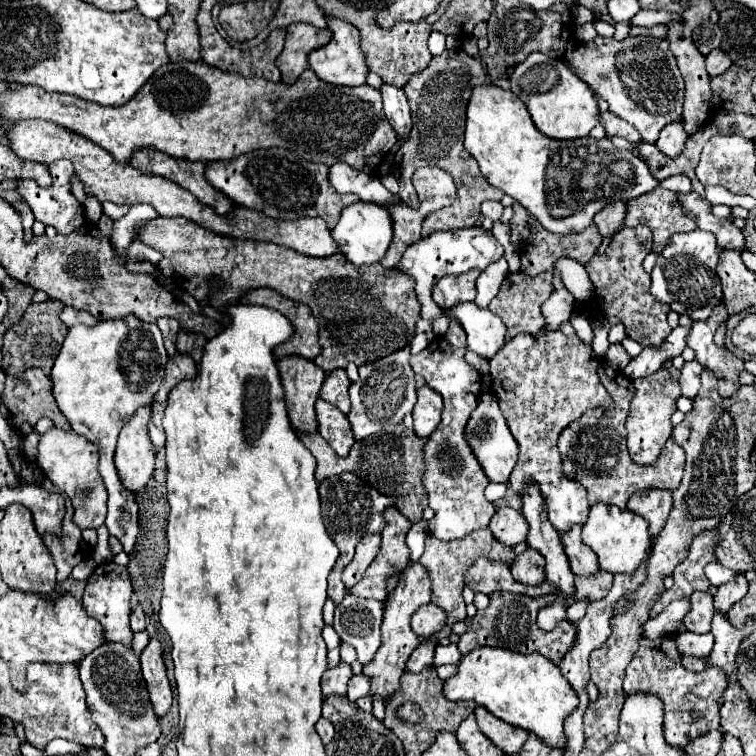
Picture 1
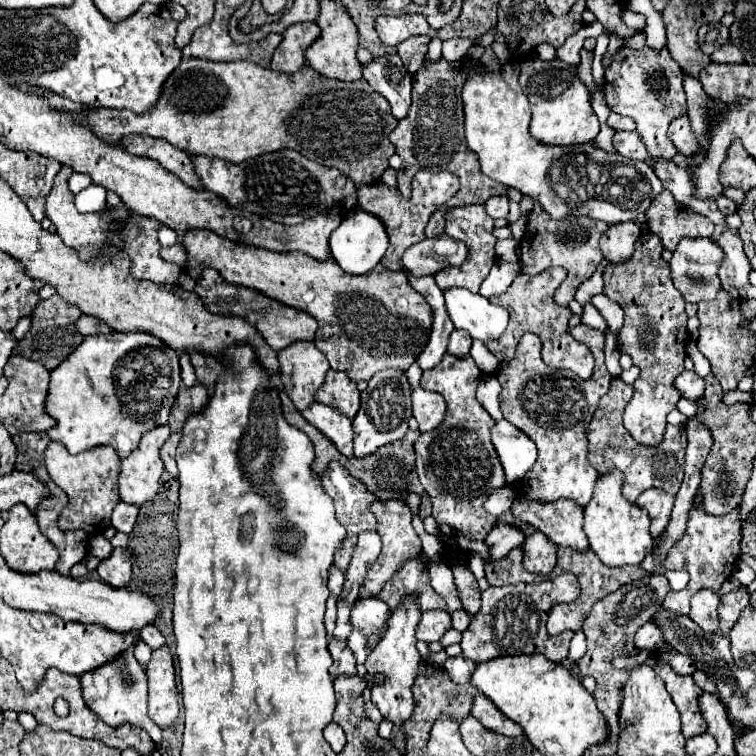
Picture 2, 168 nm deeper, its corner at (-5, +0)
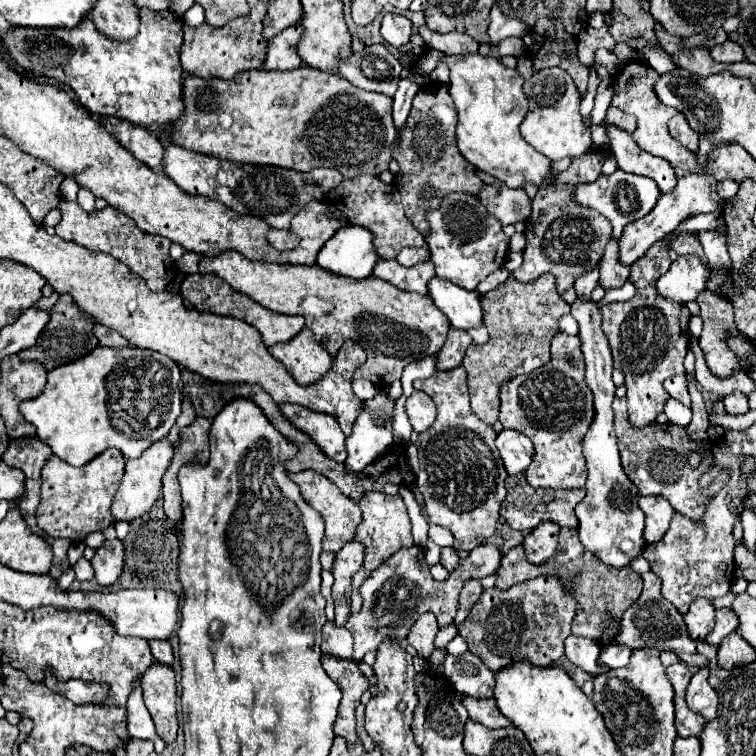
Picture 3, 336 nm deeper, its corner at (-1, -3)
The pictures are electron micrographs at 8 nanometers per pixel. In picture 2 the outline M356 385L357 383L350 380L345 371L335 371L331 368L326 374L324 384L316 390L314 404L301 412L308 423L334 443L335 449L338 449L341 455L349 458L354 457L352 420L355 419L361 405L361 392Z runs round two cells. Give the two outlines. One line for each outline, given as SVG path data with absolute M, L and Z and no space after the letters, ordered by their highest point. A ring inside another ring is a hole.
M329 369L324 384L316 390L315 402L338 409L348 419L355 419L360 410L361 392L357 383L350 380L345 371Z
M314 402L307 409L303 409L301 415L315 429L318 429L318 432L322 432L329 441L332 441L335 449L338 449L341 455L349 458L354 457L351 419L343 416L338 409L318 402Z

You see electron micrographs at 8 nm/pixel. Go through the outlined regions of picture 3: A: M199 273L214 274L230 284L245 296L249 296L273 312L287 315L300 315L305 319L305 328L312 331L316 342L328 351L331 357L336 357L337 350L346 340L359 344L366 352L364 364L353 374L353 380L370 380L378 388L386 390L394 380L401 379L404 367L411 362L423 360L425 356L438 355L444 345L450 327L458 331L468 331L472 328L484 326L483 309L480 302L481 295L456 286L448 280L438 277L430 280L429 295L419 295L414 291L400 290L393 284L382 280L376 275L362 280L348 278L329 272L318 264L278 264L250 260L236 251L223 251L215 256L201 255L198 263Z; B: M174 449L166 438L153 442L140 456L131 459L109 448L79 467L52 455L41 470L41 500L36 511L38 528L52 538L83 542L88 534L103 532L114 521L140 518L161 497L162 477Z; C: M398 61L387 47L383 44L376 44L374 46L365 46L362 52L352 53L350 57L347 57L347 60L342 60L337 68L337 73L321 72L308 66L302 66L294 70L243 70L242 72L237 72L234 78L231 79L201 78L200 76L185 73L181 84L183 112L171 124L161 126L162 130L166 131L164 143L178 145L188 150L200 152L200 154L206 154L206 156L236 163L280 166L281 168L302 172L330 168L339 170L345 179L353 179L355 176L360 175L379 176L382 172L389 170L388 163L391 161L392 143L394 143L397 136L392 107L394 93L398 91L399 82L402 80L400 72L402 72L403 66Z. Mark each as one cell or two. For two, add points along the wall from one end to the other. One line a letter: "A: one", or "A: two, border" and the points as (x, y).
A: two, border (429, 294), (429, 298), (445, 316), (446, 322), (450, 326)
B: two, border (126, 459), (122, 477), (110, 502), (110, 512), (114, 520)
C: two, border (337, 73), (354, 86), (368, 91), (378, 91), (392, 97)

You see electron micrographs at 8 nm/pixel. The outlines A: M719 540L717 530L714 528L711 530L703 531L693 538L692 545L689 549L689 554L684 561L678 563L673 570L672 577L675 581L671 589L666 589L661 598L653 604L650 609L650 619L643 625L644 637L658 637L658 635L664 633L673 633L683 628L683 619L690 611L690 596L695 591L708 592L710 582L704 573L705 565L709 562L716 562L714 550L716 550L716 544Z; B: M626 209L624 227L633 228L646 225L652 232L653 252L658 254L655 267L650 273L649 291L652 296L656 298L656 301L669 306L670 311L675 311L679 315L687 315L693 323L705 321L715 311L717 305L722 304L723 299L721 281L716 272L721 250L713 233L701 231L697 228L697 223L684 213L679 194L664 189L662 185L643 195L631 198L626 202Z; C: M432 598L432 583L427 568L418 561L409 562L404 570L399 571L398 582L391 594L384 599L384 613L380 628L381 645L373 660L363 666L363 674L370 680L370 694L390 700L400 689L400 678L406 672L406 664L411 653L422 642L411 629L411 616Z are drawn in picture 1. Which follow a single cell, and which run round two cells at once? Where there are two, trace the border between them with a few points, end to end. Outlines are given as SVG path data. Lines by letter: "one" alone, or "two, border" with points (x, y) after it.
A: two, border (689, 596), (673, 600), (658, 614), (650, 618)
B: two, border (698, 228), (677, 232), (657, 253)
C: one

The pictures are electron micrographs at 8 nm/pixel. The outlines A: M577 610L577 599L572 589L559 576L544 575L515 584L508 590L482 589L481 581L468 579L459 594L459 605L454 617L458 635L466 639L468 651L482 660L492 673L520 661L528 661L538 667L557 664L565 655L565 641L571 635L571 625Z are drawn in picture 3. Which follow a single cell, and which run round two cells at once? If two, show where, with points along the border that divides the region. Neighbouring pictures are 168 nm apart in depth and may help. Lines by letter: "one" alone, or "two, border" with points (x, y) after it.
A: two, border (483, 589), (465, 618), (457, 625)

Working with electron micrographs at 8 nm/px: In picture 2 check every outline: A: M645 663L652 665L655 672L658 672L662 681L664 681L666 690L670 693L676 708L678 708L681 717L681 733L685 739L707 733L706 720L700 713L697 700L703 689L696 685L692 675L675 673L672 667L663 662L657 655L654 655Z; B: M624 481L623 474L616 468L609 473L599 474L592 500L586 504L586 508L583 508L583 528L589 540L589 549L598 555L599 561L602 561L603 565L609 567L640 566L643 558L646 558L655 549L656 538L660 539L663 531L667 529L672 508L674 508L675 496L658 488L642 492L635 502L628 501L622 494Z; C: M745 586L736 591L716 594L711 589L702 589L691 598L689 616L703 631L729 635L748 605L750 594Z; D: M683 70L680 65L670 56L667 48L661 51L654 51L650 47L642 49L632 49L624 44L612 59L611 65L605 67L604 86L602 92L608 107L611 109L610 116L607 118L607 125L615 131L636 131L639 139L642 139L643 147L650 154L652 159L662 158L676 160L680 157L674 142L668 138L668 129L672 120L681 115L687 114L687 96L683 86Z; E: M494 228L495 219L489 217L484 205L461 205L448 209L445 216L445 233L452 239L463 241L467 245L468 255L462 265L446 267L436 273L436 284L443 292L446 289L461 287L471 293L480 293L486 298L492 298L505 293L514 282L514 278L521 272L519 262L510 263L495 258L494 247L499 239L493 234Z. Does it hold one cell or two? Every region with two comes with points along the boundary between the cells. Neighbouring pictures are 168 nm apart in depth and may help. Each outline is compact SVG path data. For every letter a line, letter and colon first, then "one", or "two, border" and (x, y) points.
A: one
B: two, border (635, 501), (648, 514), (650, 522), (648, 529), (655, 539)
C: two, border (720, 594), (717, 606), (719, 631)
D: two, border (612, 111), (628, 116), (634, 122), (635, 130)
E: two, border (496, 259), (490, 267), (488, 274), (479, 285), (479, 292)

